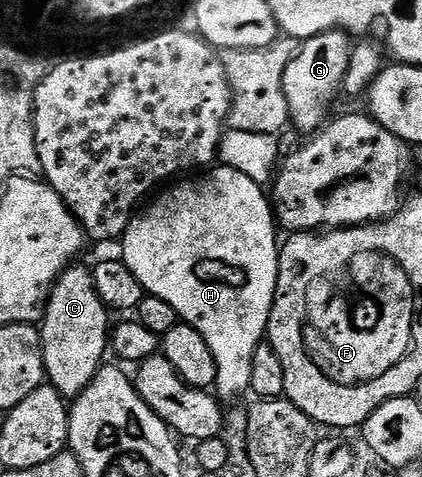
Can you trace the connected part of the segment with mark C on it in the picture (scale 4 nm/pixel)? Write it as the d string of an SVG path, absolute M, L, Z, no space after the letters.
M70 266L58 277L48 304L44 307L44 318L39 325L44 351L44 375L47 383L53 384L66 398L75 398L90 386L105 363L104 352L110 348L110 309L98 298L94 278L86 267Z

